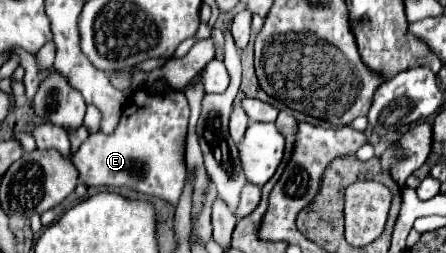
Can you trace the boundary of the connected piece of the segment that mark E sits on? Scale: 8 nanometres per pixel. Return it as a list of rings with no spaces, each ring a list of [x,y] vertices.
[[[137,90],[127,100],[119,126],[113,134],[91,134],[71,160],[79,170],[79,180],[87,186],[121,186],[157,196],[177,208],[187,180],[181,144],[185,144],[189,104],[183,92],[171,90],[165,96],[149,96],[145,92],[147,90]]]

